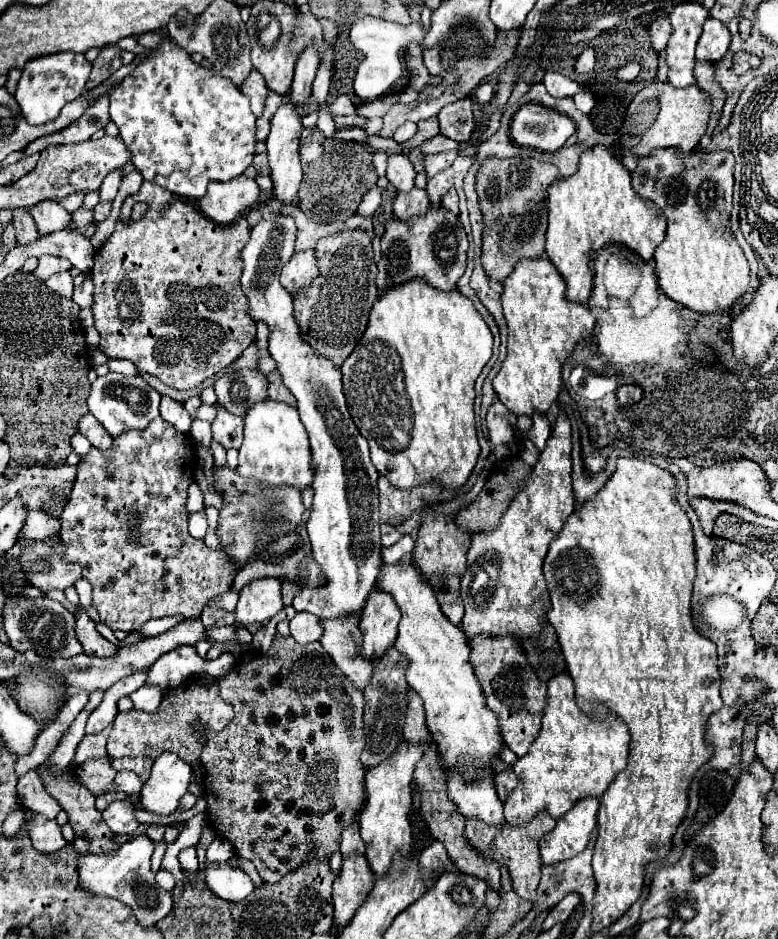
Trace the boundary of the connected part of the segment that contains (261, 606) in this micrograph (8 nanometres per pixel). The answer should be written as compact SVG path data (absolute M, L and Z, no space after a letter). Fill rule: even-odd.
M274 577L256 579L240 591L240 599L234 611L236 625L248 627L252 623L270 621L282 607L284 603L282 603L280 579Z

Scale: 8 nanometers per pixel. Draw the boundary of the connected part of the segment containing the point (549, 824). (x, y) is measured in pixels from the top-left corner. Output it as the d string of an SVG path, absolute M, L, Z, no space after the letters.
M538 813L530 823L522 825L522 827L510 827L510 825L490 827L490 825L484 825L482 821L468 819L464 837L476 851L480 851L482 857L486 857L486 861L494 861L500 867L506 867L516 895L520 895L526 901L532 901L532 909L536 909L536 887L540 881L540 869L542 869L538 841L542 835L550 833L554 829L554 825L556 825L556 821L548 813Z

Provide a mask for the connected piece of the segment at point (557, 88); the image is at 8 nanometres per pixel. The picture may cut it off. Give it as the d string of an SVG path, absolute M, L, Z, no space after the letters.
M547 71L544 75L544 85L546 85L546 91L552 95L552 97L556 97L556 99L562 99L562 97L574 97L580 89L582 89L582 85L578 85L576 81L572 81L572 79L568 79L568 77L564 77L564 75Z

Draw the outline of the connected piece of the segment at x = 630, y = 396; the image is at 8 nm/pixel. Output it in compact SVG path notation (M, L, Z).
M620 385L616 391L616 397L618 397L618 405L626 407L642 399L642 389L638 385Z

